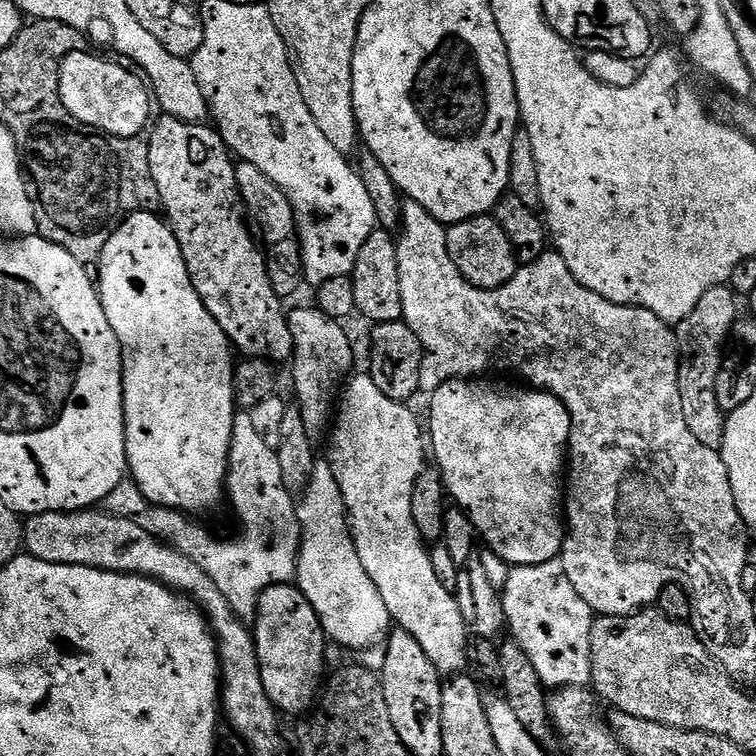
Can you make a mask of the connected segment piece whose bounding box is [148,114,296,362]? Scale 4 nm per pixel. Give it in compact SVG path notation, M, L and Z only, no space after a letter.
M167 114L159 118L161 120L155 121L156 129L154 124L151 129L152 136L150 135L148 140L150 170L154 174L154 182L158 182L163 215L172 233L178 238L178 246L182 250L186 270L194 282L194 290L198 290L206 310L210 310L214 322L222 326L237 353L244 352L240 354L245 357L257 356L273 362L291 361L296 347L290 334L288 312L280 305L283 304L282 297L276 293L270 282L265 253L246 219L246 209L243 200L240 199L236 181L233 153L219 131L215 127L208 128L207 123L191 124Z

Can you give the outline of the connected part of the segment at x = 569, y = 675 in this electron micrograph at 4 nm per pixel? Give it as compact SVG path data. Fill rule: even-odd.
M559 559L551 560L545 564L521 564L513 567L509 574L507 582L502 587L502 595L505 608L505 618L507 620L507 629L512 634L511 637L520 644L521 648L528 654L528 658L533 662L534 668L538 672L542 683L548 690L557 688L569 688L570 686L578 686L585 688L592 683L592 621L594 613L590 606L586 606L586 602L582 602L582 598L578 598L578 590L574 590L574 586L570 586L570 578L566 576L566 570Z

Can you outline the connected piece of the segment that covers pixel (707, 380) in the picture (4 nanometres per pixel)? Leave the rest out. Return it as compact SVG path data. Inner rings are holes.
M721 286L714 290L706 290L706 294L702 294L702 302L698 302L698 306L694 306L694 310L690 310L687 318L681 320L676 328L676 338L680 341L680 393L682 394L682 410L686 414L686 426L690 426L694 438L698 438L698 442L702 442L702 446L710 446L714 449L719 449L720 443L724 440L726 419L726 414L718 404L718 394L716 393L716 383L722 363L720 347L723 344L725 347L732 326L738 319L736 303L738 303L738 297L731 287Z

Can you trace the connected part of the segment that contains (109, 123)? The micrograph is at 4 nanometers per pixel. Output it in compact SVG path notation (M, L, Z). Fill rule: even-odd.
M88 50L72 52L60 63L60 97L66 110L86 126L99 128L111 136L140 136L153 119L154 96L149 85L131 67L120 64L91 56Z

